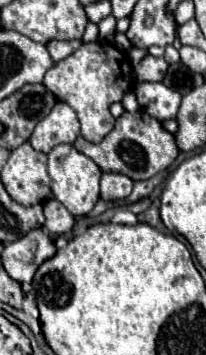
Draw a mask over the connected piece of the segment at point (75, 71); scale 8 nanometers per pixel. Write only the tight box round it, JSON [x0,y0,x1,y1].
[44,41,132,143]

